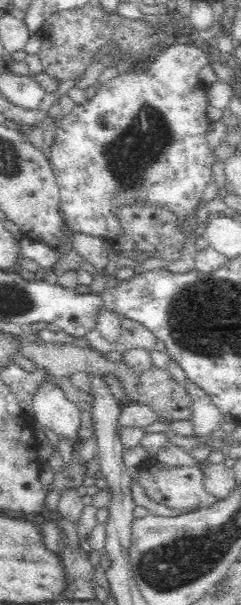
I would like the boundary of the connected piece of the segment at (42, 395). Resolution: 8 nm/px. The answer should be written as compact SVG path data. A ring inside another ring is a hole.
M43 382L33 398L33 412L32 417L36 418L39 427L49 428L57 436L63 436L61 440L69 442L72 447L82 442L79 438L80 410L64 397L60 388L57 390L52 384Z

